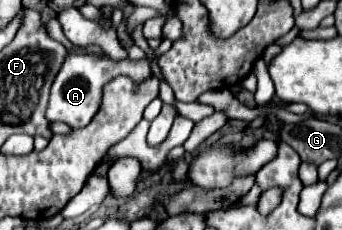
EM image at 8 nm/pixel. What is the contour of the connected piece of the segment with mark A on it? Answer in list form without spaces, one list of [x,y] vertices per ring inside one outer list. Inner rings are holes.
[[[68,55],[66,63],[62,65],[62,69],[52,85],[48,119],[62,121],[74,129],[86,127],[102,107],[104,85],[108,85],[118,75],[128,75],[138,85],[138,83],[144,83],[152,75],[152,71],[150,71],[148,61],[132,63],[130,59],[124,59],[120,63],[114,63],[106,55]]]

